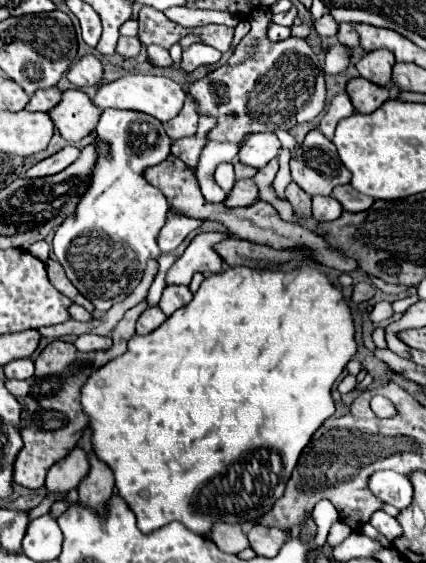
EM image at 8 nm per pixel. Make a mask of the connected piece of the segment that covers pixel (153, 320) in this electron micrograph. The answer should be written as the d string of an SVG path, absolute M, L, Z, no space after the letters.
M147 308L137 320L137 334L149 334L157 330L165 320L167 316L161 312L161 308Z

